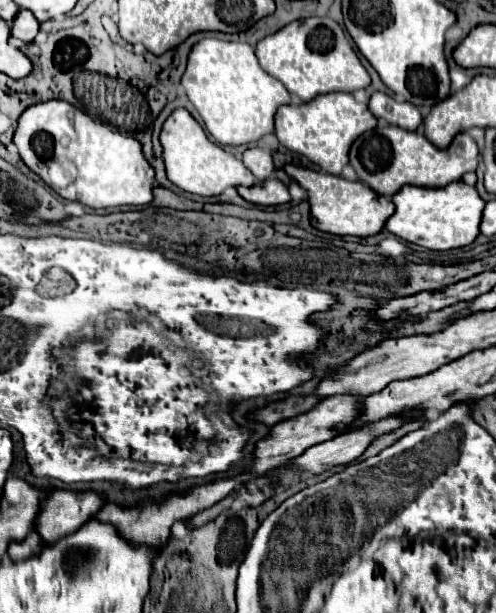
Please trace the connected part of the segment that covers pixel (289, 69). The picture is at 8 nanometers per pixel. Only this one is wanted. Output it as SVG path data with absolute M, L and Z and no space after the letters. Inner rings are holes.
M309 17L303 21L293 21L259 41L255 53L261 67L301 101L311 101L333 91L353 93L371 85L371 77L353 51L345 29L331 17Z

